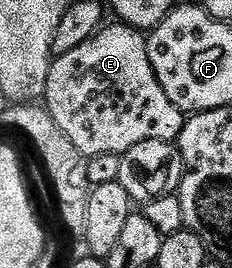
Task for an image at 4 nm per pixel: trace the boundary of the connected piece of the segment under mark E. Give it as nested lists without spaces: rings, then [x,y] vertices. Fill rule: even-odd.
[[[115,25],[116,27],[105,26],[96,34],[89,37],[88,40],[82,42],[76,49],[70,53],[62,53],[55,56],[52,61],[52,68],[46,77],[46,89],[44,90],[43,106],[48,108],[50,117],[54,117],[54,122],[58,125],[58,129],[62,129],[62,133],[66,133],[66,137],[70,137],[70,142],[79,149],[88,159],[93,159],[99,155],[125,155],[134,145],[138,145],[142,141],[166,141],[167,143],[176,143],[180,138],[182,129],[186,122],[185,112],[178,109],[178,105],[174,105],[174,101],[170,101],[170,97],[166,97],[166,89],[162,89],[162,85],[158,81],[158,77],[154,73],[154,69],[148,60],[148,41],[141,32],[123,25]]]

